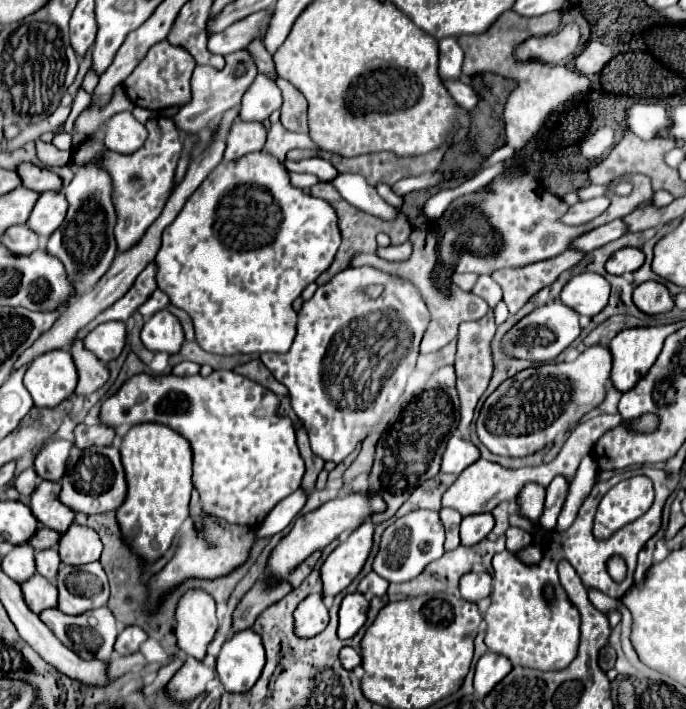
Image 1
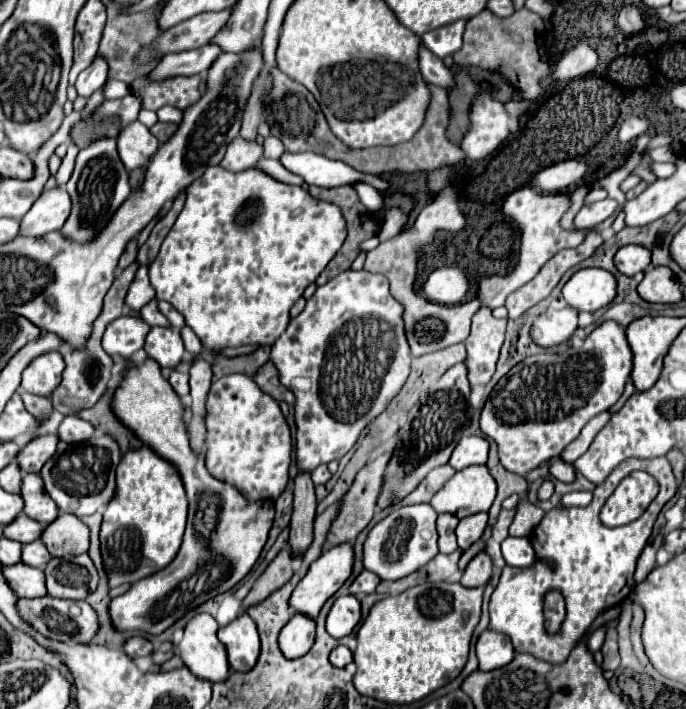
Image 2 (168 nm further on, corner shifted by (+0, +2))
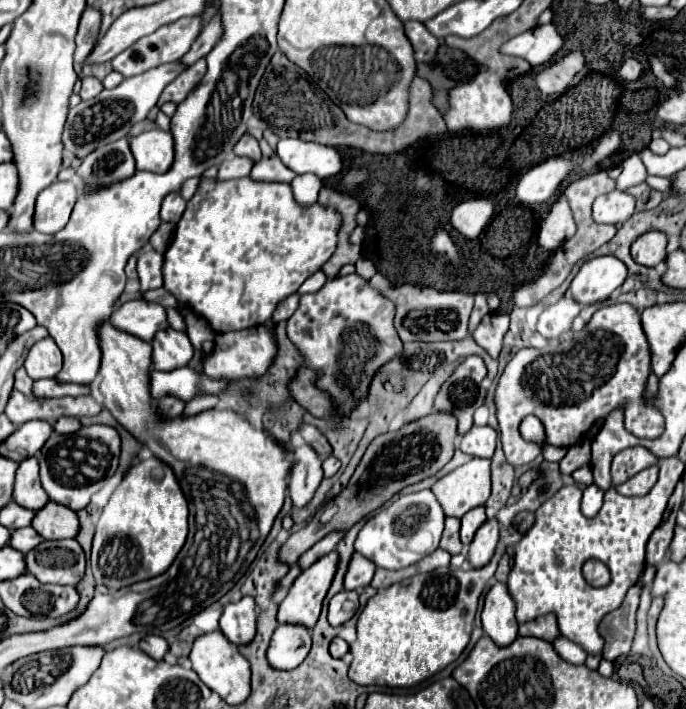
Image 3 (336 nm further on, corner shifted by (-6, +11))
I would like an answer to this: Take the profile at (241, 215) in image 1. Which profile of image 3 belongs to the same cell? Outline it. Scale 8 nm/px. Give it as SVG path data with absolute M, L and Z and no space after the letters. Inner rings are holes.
M201 177L197 193L187 201L187 209L183 213L183 217L177 221L175 227L175 235L173 235L173 243L169 245L169 249L163 255L163 287L183 305L187 305L191 311L195 311L197 315L201 315L213 331L217 333L229 333L229 331L239 331L239 329L249 329L249 327L257 327L263 325L265 321L269 321L273 317L273 311L277 309L277 305L287 299L291 293L297 293L297 289L303 285L303 281L307 277L311 277L315 271L319 271L323 267L325 261L331 259L331 255L335 253L335 243L337 243L337 233L339 233L339 225L343 221L339 221L339 213L335 213L335 209L327 209L319 203L313 205L299 205L293 197L291 185L289 183L275 183L275 181L253 181L251 177L241 177L241 179L227 179L227 181L219 181L219 179L209 179L209 177Z

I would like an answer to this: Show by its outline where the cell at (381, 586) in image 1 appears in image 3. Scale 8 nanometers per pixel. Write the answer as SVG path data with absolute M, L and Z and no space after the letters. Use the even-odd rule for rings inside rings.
M355 553L349 565L349 571L345 575L345 589L363 589L371 583L373 575L375 575L375 563Z

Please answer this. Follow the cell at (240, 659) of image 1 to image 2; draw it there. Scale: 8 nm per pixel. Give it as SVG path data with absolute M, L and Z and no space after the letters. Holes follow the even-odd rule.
M241 614L231 624L219 628L219 640L227 648L229 664L233 670L251 670L259 654L259 634L249 614Z

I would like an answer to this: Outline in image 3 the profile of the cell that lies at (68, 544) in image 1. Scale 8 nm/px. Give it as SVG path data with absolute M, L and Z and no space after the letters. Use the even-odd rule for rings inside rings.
M49 501L33 519L31 527L43 539L75 539L79 533L79 517L73 509Z

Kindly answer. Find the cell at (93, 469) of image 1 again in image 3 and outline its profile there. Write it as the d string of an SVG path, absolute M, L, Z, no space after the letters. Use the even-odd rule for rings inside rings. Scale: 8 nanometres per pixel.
M109 425L81 427L77 433L53 433L39 455L41 483L49 499L71 507L73 511L85 509L95 493L99 493L107 479L113 477L121 453L121 437Z

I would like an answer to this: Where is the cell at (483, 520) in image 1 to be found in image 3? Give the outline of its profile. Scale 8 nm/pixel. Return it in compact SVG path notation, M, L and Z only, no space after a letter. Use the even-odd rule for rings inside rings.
M475 507L471 509L463 519L461 519L461 543L469 545L473 541L473 535L477 533L477 529L483 525L483 521L487 521L485 515L485 507Z

